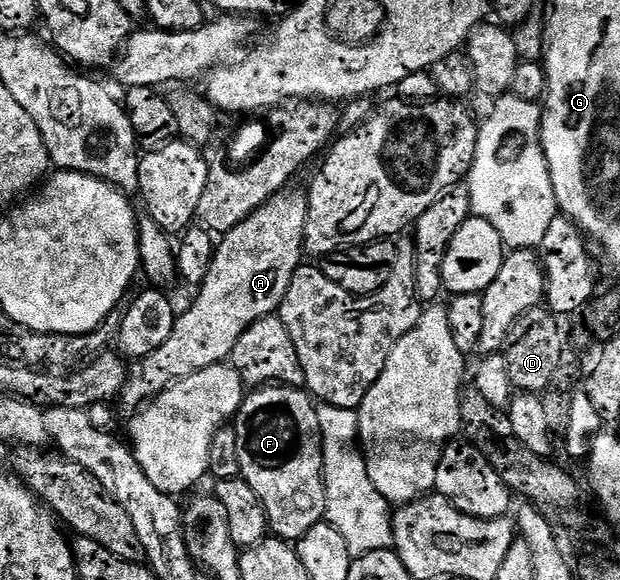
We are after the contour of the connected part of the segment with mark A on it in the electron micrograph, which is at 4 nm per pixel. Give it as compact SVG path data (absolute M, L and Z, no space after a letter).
M290 191L277 192L264 206L244 218L240 226L228 230L217 241L208 278L197 289L198 297L191 302L190 309L175 319L168 342L129 369L120 393L124 407L137 410L177 380L229 361L236 342L240 342L240 334L260 318L277 313L284 294L288 294L292 274L303 263L310 209L305 191Z

